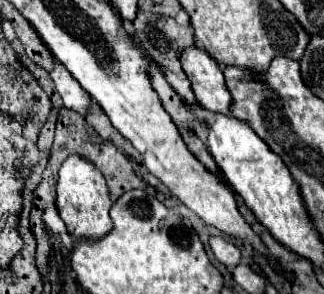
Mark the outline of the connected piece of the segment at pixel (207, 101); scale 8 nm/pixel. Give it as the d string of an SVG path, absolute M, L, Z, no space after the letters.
M196 45L182 51L180 63L192 83L192 91L198 103L210 111L226 115L232 97L228 97L222 67L216 65L216 61Z

